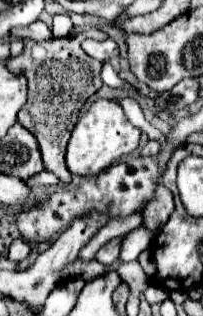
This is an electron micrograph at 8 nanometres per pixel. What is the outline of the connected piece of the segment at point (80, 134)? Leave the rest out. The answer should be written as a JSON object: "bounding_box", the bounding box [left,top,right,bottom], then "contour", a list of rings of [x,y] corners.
{"bounding_box":[67,99,141,177],"contour":[[[99,99],[77,121],[71,133],[71,139],[67,145],[67,167],[73,175],[79,175],[79,177],[99,175],[109,165],[113,165],[119,157],[133,153],[139,145],[139,135],[141,131],[129,123],[129,119],[123,113],[123,107],[117,101]]]}

